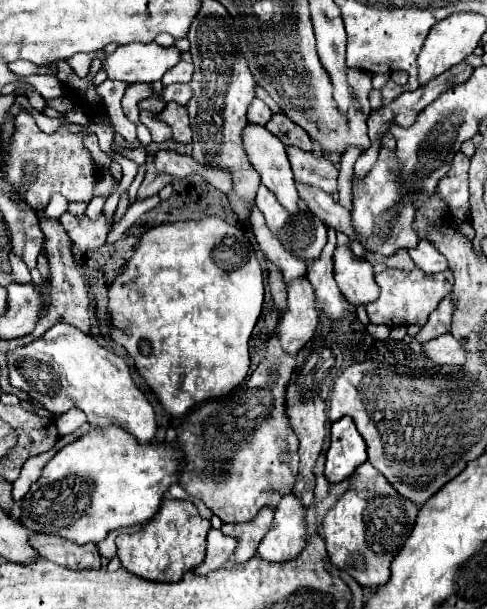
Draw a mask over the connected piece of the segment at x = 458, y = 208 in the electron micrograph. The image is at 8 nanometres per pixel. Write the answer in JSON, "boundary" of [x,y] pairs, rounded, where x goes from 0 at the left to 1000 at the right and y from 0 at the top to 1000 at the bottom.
{"boundary":[[[936,251],[916,291],[903,294],[895,317],[924,337],[924,350],[945,373],[953,353],[965,343],[961,337],[961,261],[953,251]]]}

